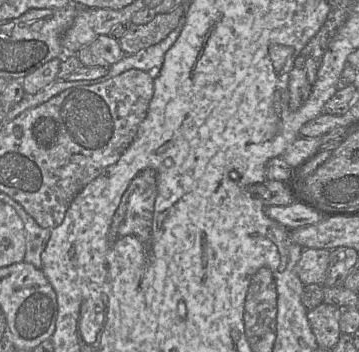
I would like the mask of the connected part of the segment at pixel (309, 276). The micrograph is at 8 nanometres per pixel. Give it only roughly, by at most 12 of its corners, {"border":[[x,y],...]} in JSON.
{"border":[[328,249],[302,250],[295,272],[304,285],[323,283]]}

